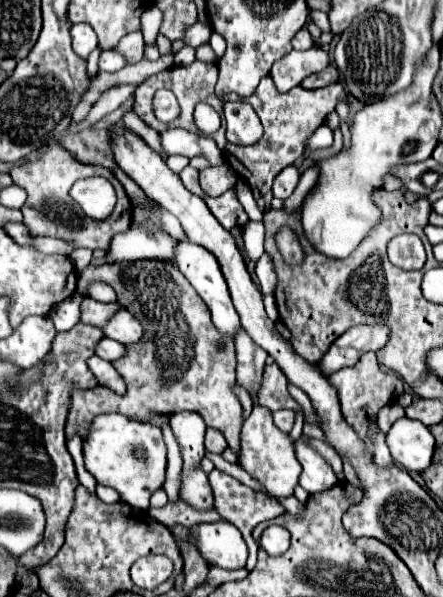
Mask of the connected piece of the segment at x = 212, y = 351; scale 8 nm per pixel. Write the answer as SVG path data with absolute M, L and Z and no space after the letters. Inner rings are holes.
M137 260L127 264L103 264L97 268L87 266L81 272L79 288L83 290L93 280L103 280L113 286L117 292L117 302L143 324L143 342L139 340L139 344L127 346L125 356L113 362L115 370L127 382L125 396L117 396L105 386L91 390L77 388L71 392L65 424L67 438L73 434L85 438L91 420L99 414L119 412L145 422L149 414L175 414L191 410L201 414L207 426L221 430L227 444L239 452L243 408L233 392L237 364L235 344L215 328L207 304L201 300L195 288L191 288L177 264L169 260ZM217 342L223 342L227 348L217 350Z

